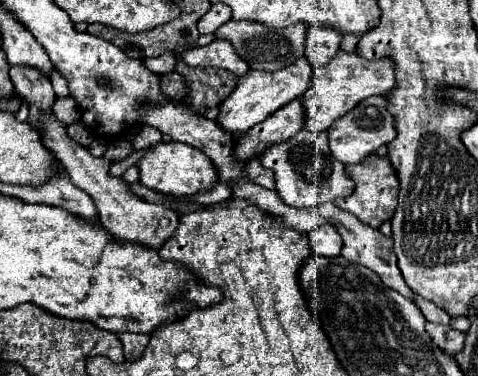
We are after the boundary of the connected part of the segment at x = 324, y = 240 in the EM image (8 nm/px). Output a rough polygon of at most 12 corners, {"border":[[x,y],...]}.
{"border":[[331,223],[309,233],[317,255],[335,257],[343,241]]}

